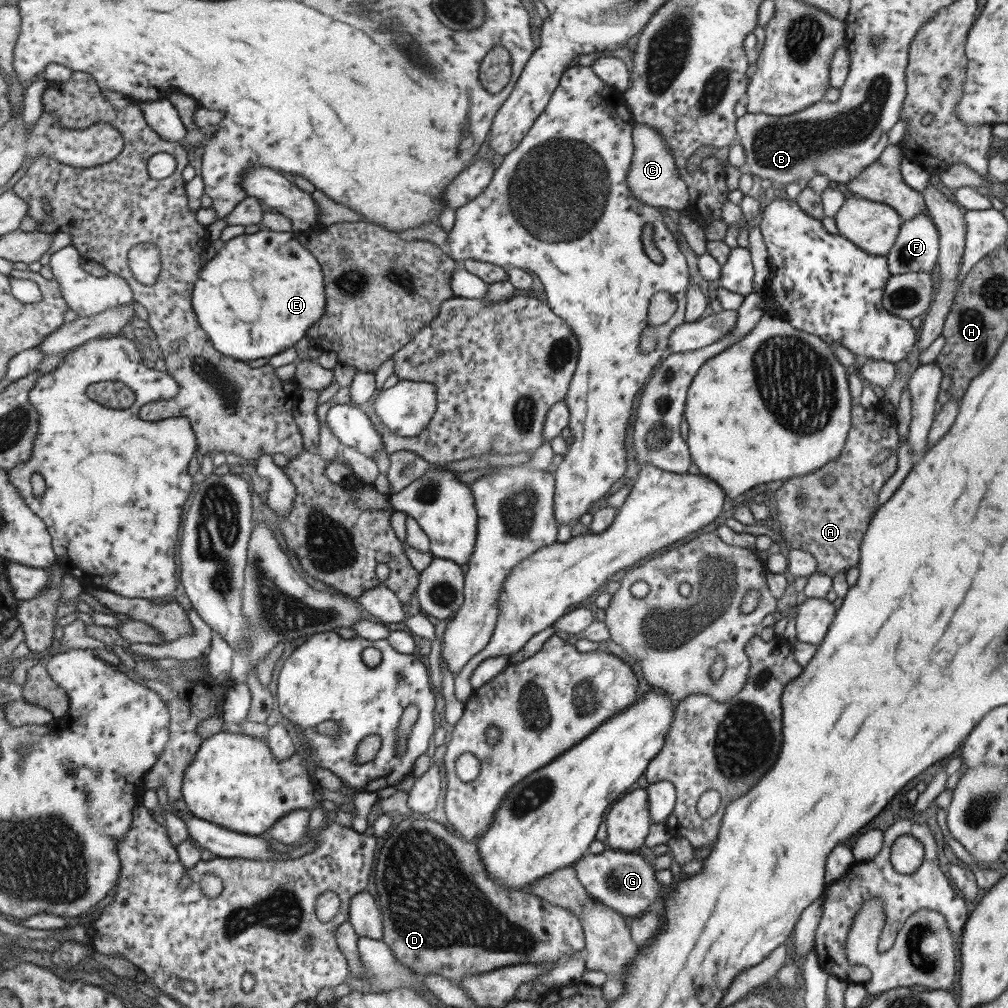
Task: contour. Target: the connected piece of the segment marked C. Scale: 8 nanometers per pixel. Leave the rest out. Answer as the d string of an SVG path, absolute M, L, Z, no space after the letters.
M646 124L632 125L632 157L626 176L626 185L634 198L647 206L679 211L688 204L687 187L679 178L673 157L664 138Z

